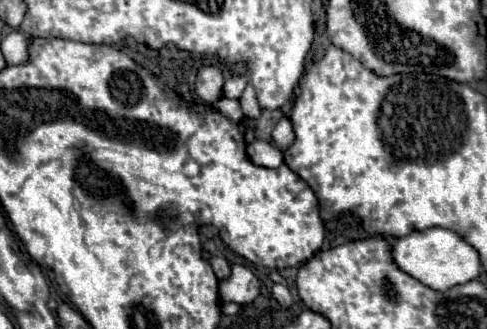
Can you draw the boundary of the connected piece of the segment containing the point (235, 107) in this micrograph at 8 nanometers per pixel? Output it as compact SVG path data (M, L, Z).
M221 97L221 99L214 105L214 108L232 121L238 122L244 117L238 99L228 99L226 97Z

